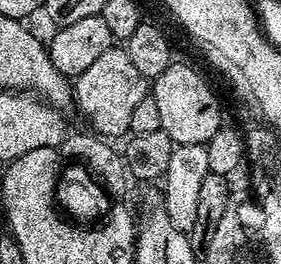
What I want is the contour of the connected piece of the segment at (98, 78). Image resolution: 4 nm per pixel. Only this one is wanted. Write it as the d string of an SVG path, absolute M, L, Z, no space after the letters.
M112 47L109 51L104 51L73 81L74 108L83 112L84 119L92 125L88 126L104 139L116 139L119 136L122 138L131 128L137 103L148 96L148 78L143 77L137 67L133 67L133 62L123 47Z

